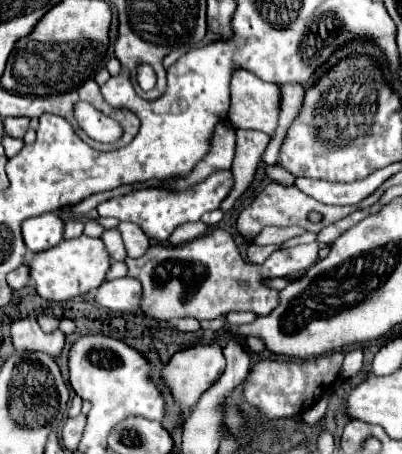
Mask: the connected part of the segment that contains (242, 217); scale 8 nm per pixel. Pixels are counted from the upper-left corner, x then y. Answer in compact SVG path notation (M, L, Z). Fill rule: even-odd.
M269 182L265 186L265 190L251 202L251 206L247 206L239 214L239 218L237 218L237 230L241 232L243 238L249 238L249 236L255 238L265 226L301 226L305 230L319 232L321 228L325 228L325 226L329 226L329 224L333 224L333 222L349 216L357 208L359 206L327 206L327 204L323 204L323 202L319 202L315 198L303 194L295 185L284 186L283 184L279 184L279 182ZM311 210L323 214L323 220L318 223L311 223L308 219L308 214L311 213Z

